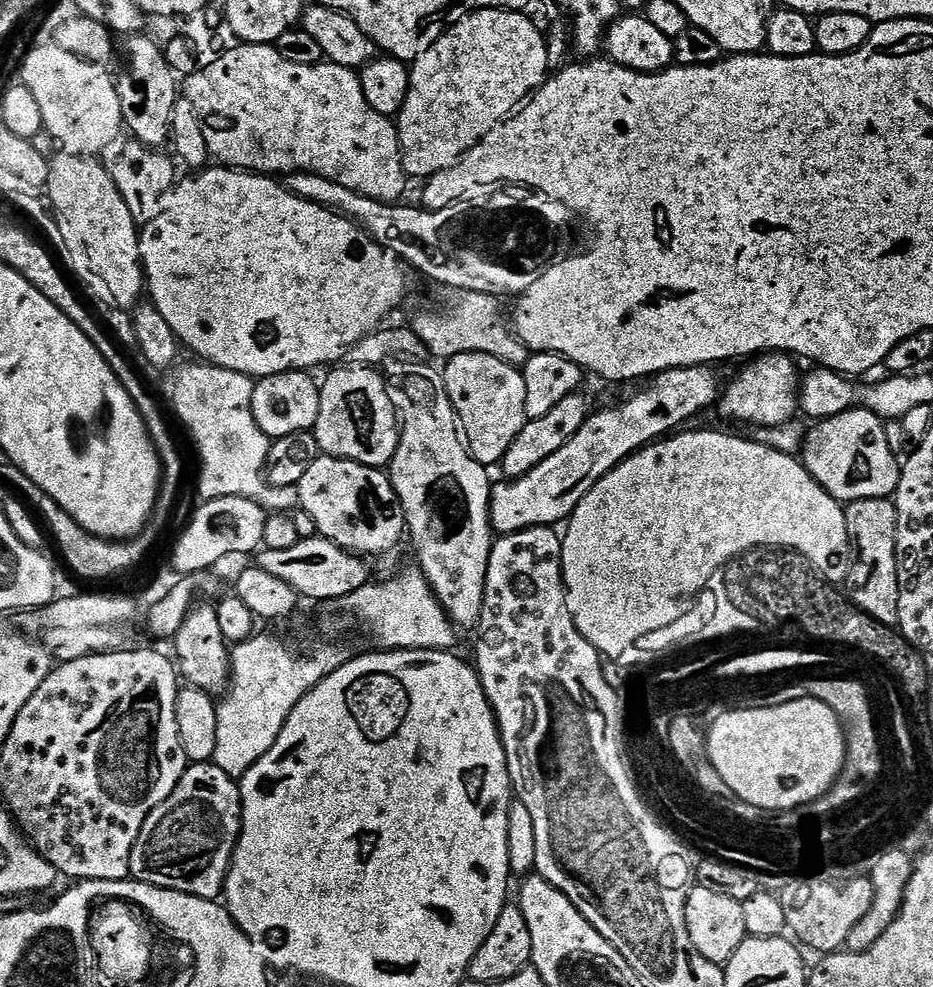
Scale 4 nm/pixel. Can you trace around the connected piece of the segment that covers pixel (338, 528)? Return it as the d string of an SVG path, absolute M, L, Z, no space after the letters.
M321 454L310 470L302 474L299 492L300 504L305 514L316 523L320 531L317 533L345 552L373 558L390 551L399 542L400 535L405 535L406 517L387 471Z

